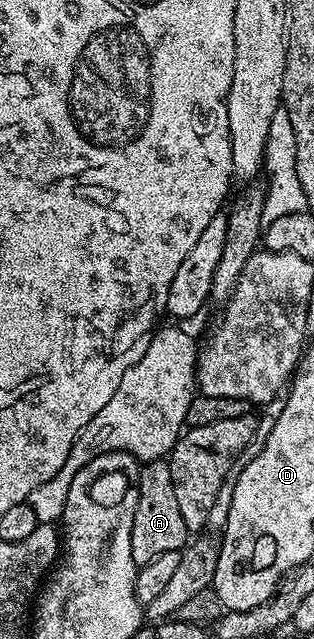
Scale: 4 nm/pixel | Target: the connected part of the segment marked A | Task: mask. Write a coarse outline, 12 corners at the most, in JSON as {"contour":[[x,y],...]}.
{"contour":[[167,461],[140,467],[137,567],[183,551],[190,532]]}

